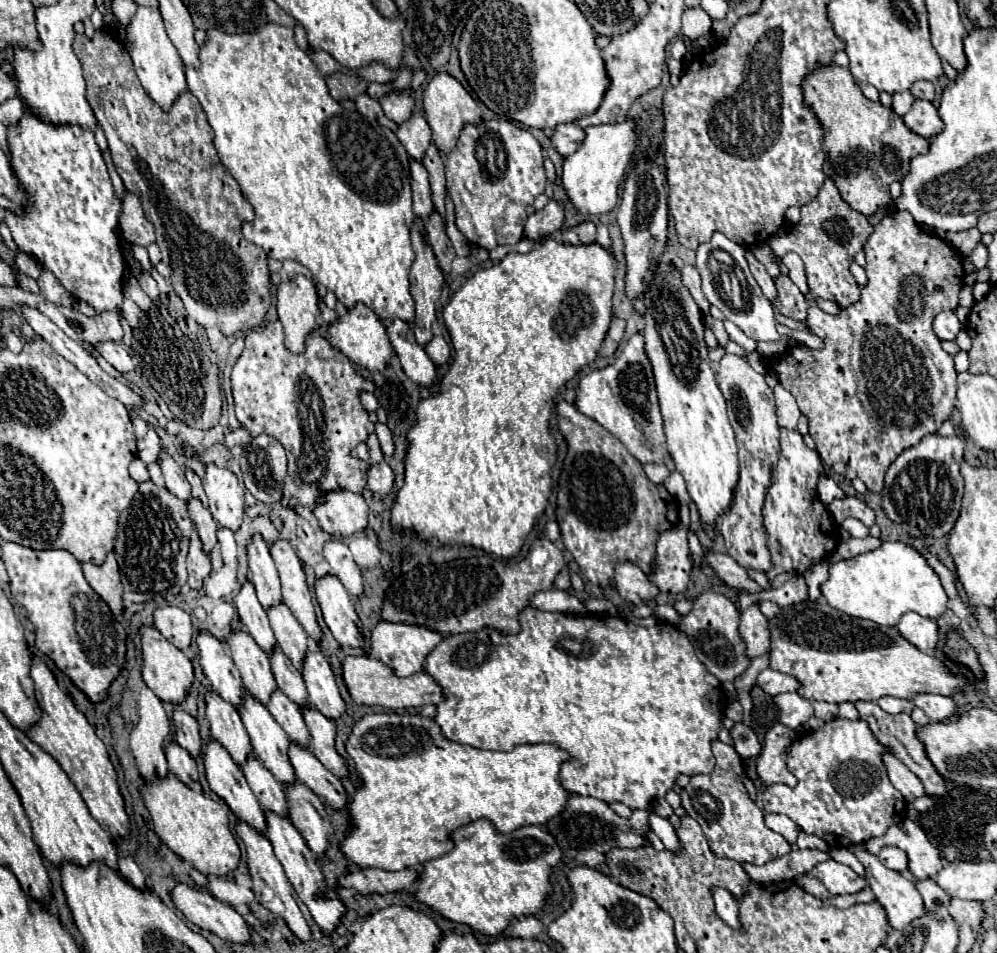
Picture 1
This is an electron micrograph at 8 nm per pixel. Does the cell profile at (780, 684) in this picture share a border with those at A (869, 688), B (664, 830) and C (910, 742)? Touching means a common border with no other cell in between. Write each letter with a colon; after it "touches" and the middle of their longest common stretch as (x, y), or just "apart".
A: touches (787, 675)
B: apart
C: apart

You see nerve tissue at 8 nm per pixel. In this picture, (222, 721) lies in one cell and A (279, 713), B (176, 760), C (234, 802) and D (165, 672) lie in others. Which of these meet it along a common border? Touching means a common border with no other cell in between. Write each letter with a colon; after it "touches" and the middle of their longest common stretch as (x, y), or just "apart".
A: apart
B: apart
C: touches (227, 751)
D: apart

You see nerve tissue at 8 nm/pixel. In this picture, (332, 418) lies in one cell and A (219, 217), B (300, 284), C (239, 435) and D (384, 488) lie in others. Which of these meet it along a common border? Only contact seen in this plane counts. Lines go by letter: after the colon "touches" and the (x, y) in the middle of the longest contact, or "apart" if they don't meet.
A: touches (254, 328)
B: touches (284, 340)
C: touches (247, 429)
D: touches (364, 477)

